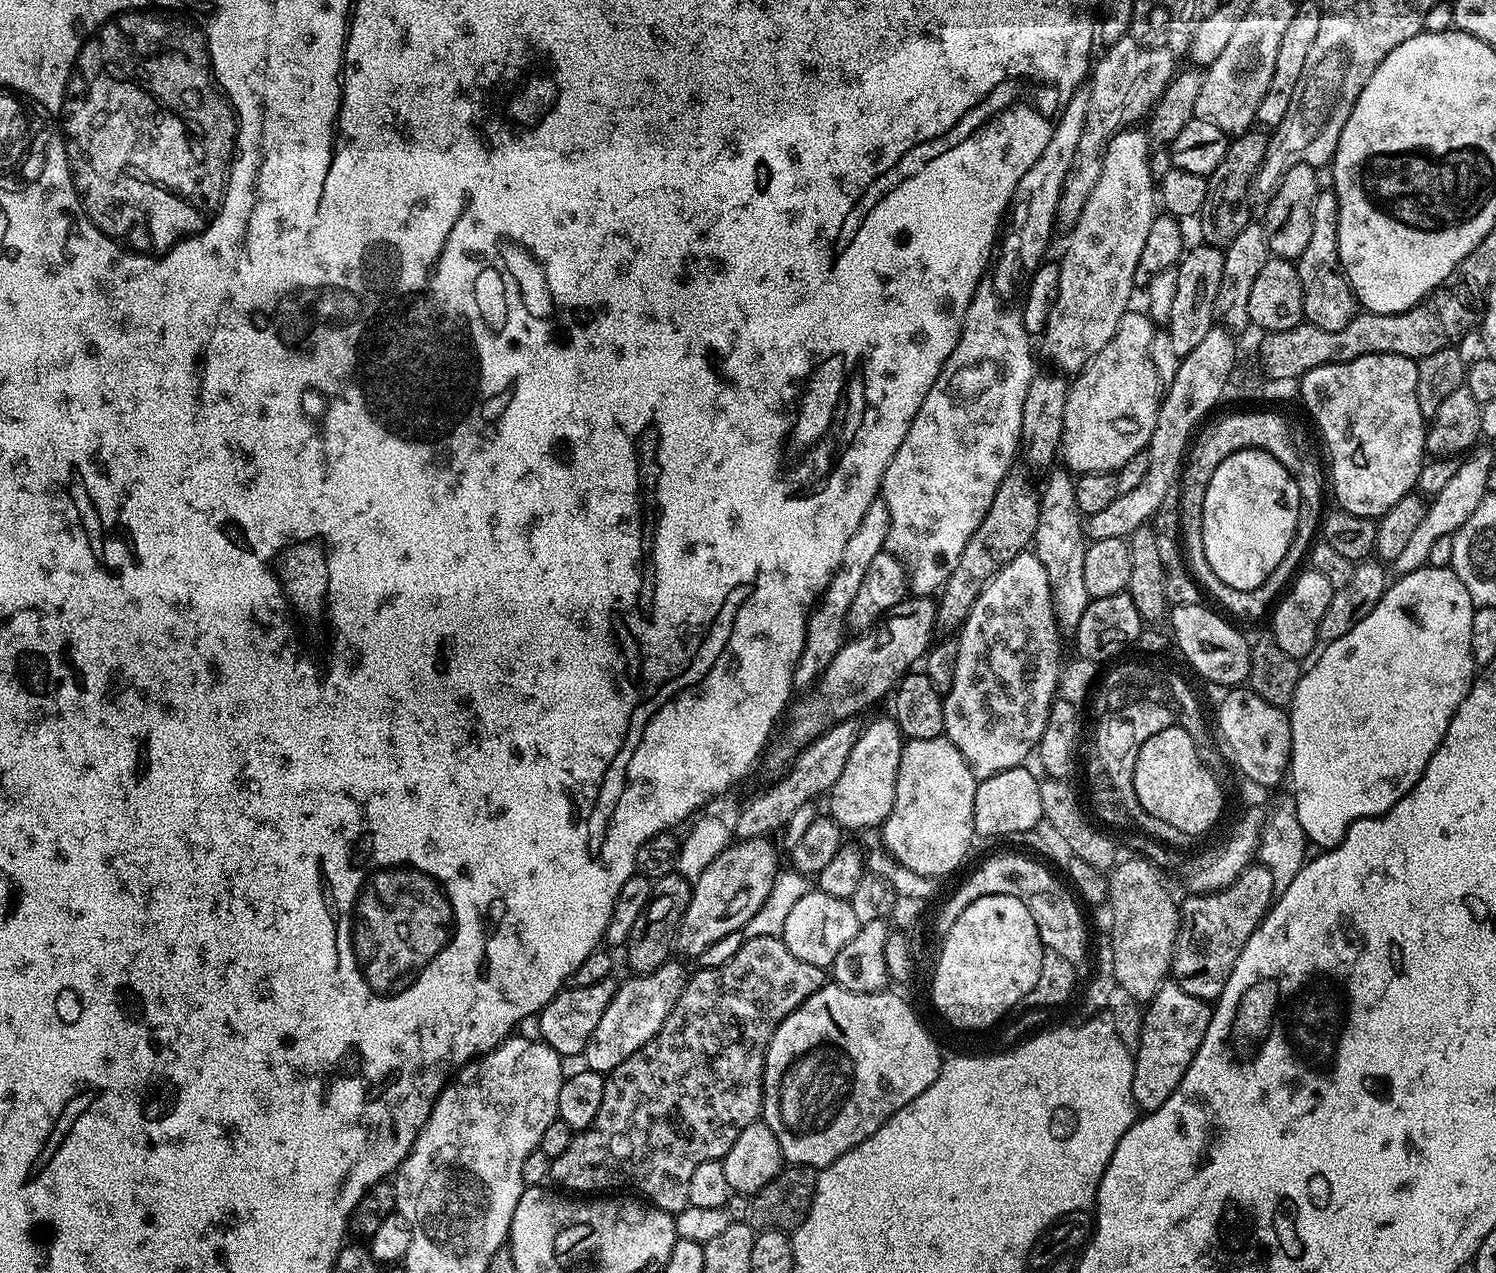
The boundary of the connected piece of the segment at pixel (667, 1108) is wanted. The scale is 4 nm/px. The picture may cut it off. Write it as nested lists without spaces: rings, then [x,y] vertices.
[[[778,936],[745,940],[743,946],[738,950],[738,954],[734,954],[734,958],[730,958],[730,962],[713,968],[700,968],[693,976],[691,973],[684,985],[684,993],[678,998],[674,1010],[670,1010],[666,1022],[662,1022],[659,1034],[650,1038],[650,1042],[641,1046],[626,1062],[622,1062],[612,1072],[607,1073],[602,1090],[602,1106],[598,1106],[598,1114],[594,1118],[594,1122],[589,1128],[583,1128],[573,1135],[570,1146],[566,1146],[565,1152],[552,1157],[551,1183],[553,1185],[561,1184],[561,1186],[556,1186],[572,1194],[608,1194],[611,1193],[608,1192],[611,1188],[629,1188],[632,1191],[629,1193],[661,1208],[663,1212],[673,1214],[688,1207],[690,1177],[694,1175],[694,1170],[698,1170],[698,1166],[702,1166],[702,1162],[707,1160],[723,1161],[730,1146],[734,1146],[734,1138],[738,1138],[738,1134],[742,1134],[742,1130],[746,1130],[746,1126],[761,1119],[764,1102],[764,1054],[768,1050],[768,1043],[771,1042],[773,1034],[790,1013],[798,1010],[798,1006],[802,1006],[802,1002],[806,1002],[806,998],[810,998],[810,994],[823,988],[825,983],[825,969],[814,966],[814,962],[802,962],[802,958],[794,958],[794,954],[790,954],[783,939]]]

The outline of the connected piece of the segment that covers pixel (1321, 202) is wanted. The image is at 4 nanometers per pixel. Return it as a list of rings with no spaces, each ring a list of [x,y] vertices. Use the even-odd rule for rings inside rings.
[[[1317,191],[1312,207],[1310,242],[1295,261],[1298,278],[1302,282],[1304,320],[1322,330],[1342,330],[1358,315],[1356,296],[1340,266],[1338,254],[1338,198],[1335,191]]]

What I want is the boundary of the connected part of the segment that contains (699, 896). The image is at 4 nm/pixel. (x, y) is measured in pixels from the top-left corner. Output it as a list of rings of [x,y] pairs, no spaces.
[[[768,838],[740,840],[706,866],[692,884],[692,897],[676,930],[674,948],[677,953],[699,958],[710,942],[718,942],[718,938],[726,938],[726,934],[743,930],[746,922],[762,910],[762,902],[766,902],[778,871],[777,845],[772,842]]]

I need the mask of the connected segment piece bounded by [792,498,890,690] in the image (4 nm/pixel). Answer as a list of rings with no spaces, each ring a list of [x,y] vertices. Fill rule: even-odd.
[[[877,498],[874,502],[870,502],[858,530],[854,530],[850,542],[846,542],[846,551],[842,553],[840,568],[832,575],[828,589],[816,601],[811,614],[808,615],[804,649],[796,663],[796,672],[792,676],[793,685],[797,689],[811,689],[819,681],[820,675],[830,666],[830,662],[836,657],[838,650],[844,647],[846,643],[844,632],[846,633],[851,603],[857,597],[859,586],[862,585],[870,562],[877,557],[879,552],[885,551],[889,534],[890,510],[883,498]]]

